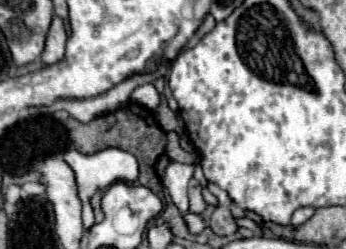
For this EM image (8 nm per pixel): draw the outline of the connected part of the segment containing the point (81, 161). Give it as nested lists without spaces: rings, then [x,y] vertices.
[[[108,147],[108,149],[104,149],[100,153],[94,153],[94,155],[82,155],[76,149],[70,149],[62,157],[72,167],[74,177],[76,177],[78,197],[82,201],[82,217],[84,217],[84,227],[86,229],[90,229],[94,225],[94,211],[90,207],[90,199],[94,197],[94,193],[98,189],[106,189],[106,187],[110,187],[112,183],[118,183],[118,181],[134,183],[138,179],[138,161],[136,161],[136,157],[128,151],[122,151],[122,149]]]

